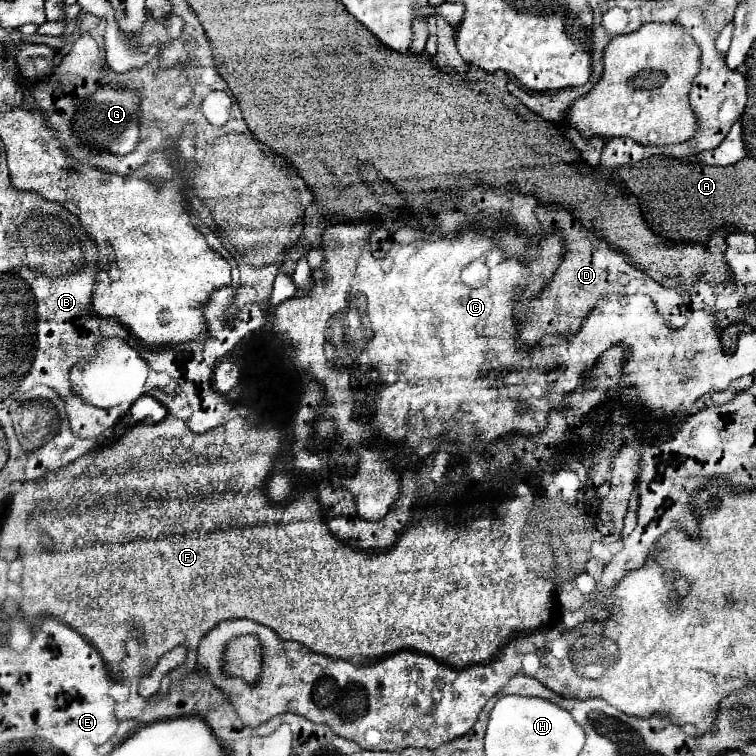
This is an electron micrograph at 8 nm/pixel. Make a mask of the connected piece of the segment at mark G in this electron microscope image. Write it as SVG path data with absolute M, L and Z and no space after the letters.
M101 86L79 110L75 120L75 132L83 142L99 144L115 154L129 154L139 142L139 122L137 122L139 96L129 90L117 90L111 86Z

